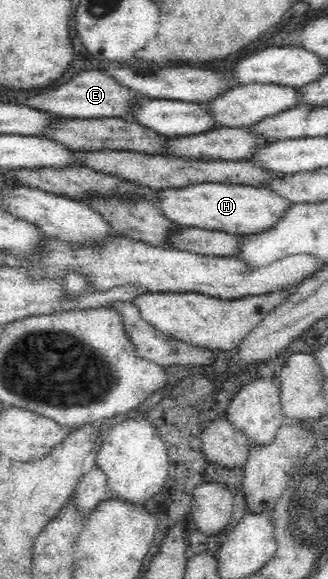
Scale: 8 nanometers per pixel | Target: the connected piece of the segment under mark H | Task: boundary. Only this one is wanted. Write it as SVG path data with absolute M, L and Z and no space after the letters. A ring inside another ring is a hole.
M197 183L181 189L161 190L155 204L169 220L179 224L179 226L225 231L241 237L271 231L293 205L291 200L269 187L225 183Z

